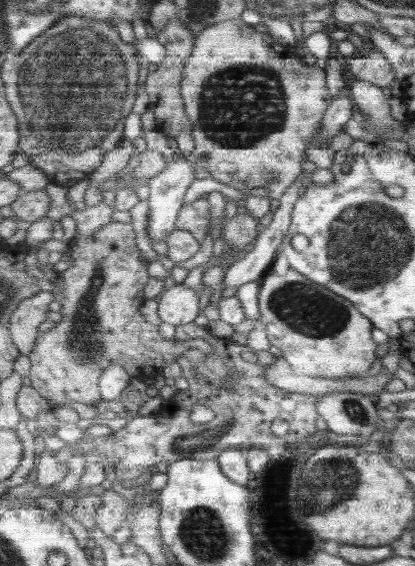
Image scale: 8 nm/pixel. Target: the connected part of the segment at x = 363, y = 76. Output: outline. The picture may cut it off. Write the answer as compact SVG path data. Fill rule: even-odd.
M377 50L365 52L362 57L357 55L346 60L345 63L354 81L364 81L383 90L390 88L395 81L393 67Z

